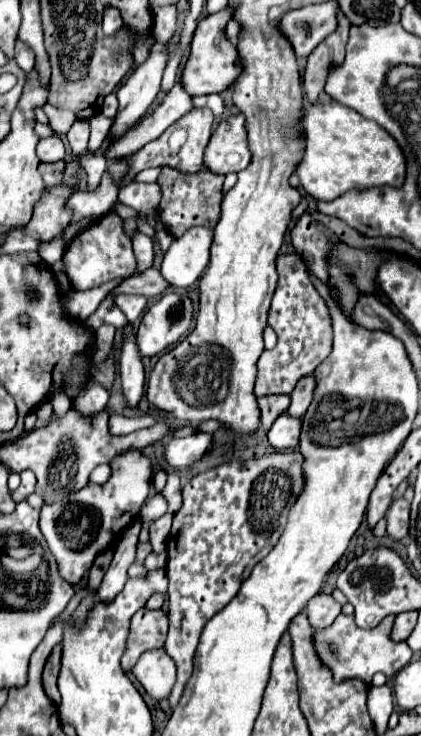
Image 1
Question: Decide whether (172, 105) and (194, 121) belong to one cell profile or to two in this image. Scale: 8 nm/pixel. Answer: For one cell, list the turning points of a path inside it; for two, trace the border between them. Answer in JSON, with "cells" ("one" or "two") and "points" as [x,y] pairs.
{"cells":"two","points":[[140,149],[145,144],[159,138],[169,126],[177,122],[181,116],[187,115],[187,112],[192,111],[194,107]]}

